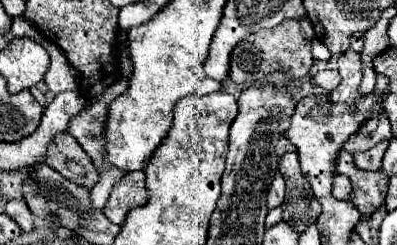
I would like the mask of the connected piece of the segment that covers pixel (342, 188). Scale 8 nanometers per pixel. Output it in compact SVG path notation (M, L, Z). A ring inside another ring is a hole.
M337 176L335 178L335 184L333 184L333 196L335 198L345 198L349 200L349 194L351 194L351 180L347 176Z

